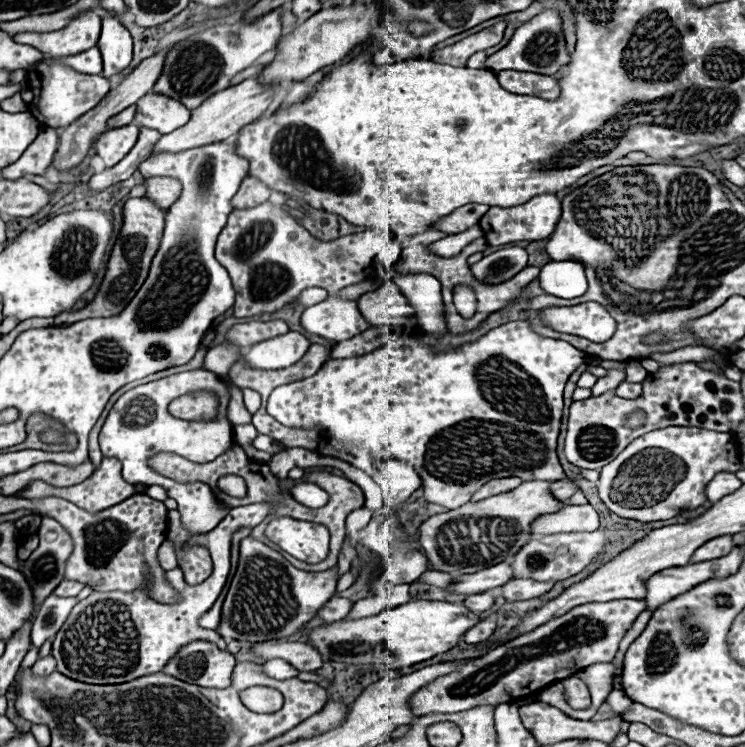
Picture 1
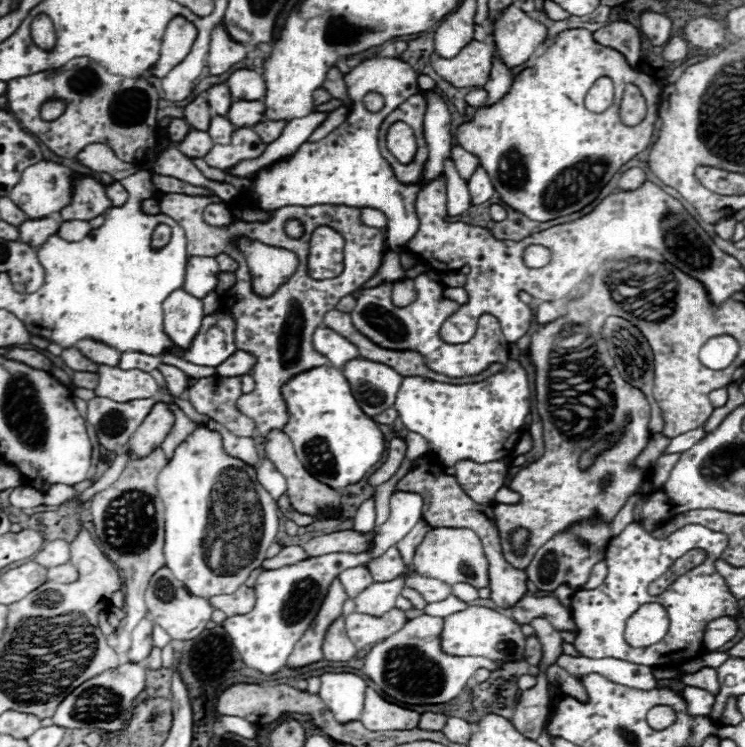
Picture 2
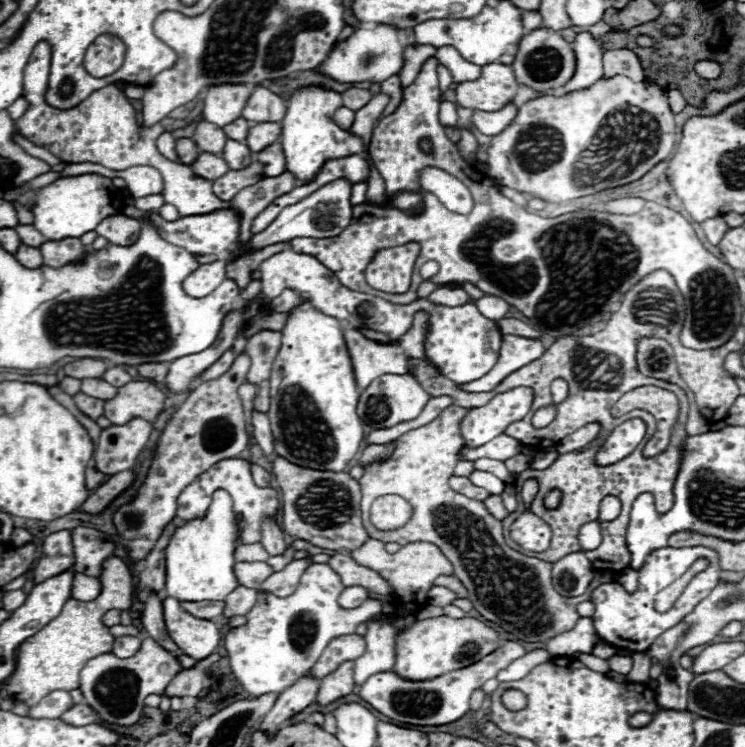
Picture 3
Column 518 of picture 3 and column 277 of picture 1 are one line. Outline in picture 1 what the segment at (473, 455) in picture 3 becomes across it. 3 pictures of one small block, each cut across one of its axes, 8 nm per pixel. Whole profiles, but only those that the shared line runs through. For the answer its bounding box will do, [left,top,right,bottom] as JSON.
[252,434,286,454]

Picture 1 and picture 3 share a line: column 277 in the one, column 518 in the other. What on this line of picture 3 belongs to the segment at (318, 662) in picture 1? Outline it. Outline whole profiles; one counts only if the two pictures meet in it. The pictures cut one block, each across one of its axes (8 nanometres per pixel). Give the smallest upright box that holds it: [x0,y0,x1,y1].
[358,640,526,726]

